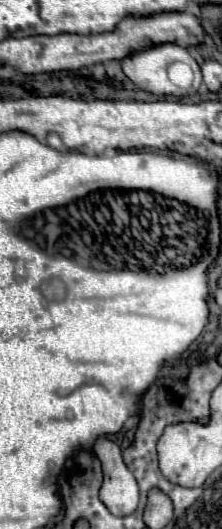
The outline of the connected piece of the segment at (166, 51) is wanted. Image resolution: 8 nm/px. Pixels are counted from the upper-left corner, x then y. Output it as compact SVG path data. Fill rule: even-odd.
M159 44L153 48L141 50L129 58L121 60L121 68L135 86L139 86L145 92L159 94L159 96L191 96L198 92L203 82L201 70L199 70L197 62L193 60L193 56L177 44ZM177 60L187 62L195 72L193 86L187 90L177 88L167 78L167 66Z

